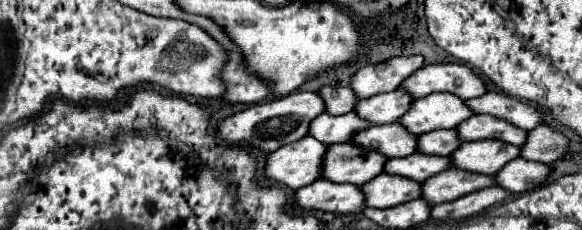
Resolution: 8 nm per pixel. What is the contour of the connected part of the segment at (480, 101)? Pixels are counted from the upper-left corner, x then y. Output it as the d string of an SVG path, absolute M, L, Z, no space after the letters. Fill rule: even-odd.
M487 92L479 98L467 100L465 104L473 110L473 114L491 114L521 130L533 130L537 124L541 124L541 112L535 106L509 98L505 94Z

